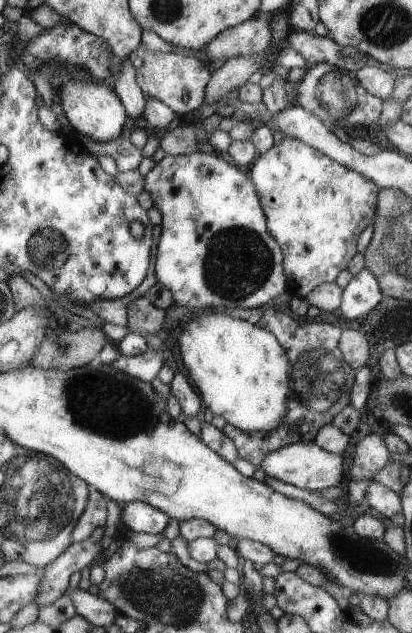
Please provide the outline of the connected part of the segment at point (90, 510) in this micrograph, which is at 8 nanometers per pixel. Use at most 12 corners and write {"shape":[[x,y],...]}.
{"shape":[[94,489],[77,521],[72,543],[105,529],[108,499]]}

